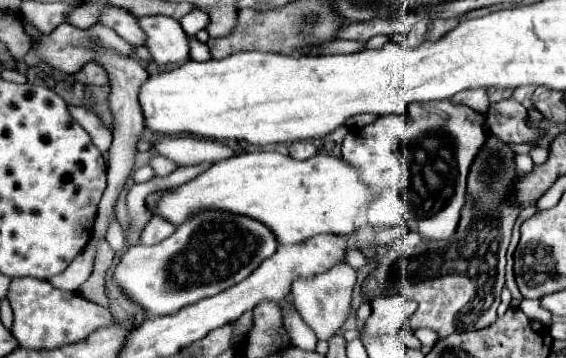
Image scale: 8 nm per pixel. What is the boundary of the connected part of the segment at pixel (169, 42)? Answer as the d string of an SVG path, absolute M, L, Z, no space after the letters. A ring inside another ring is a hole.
M144 16L138 18L138 24L146 34L144 46L156 64L176 64L188 58L188 38L180 22L168 16Z

